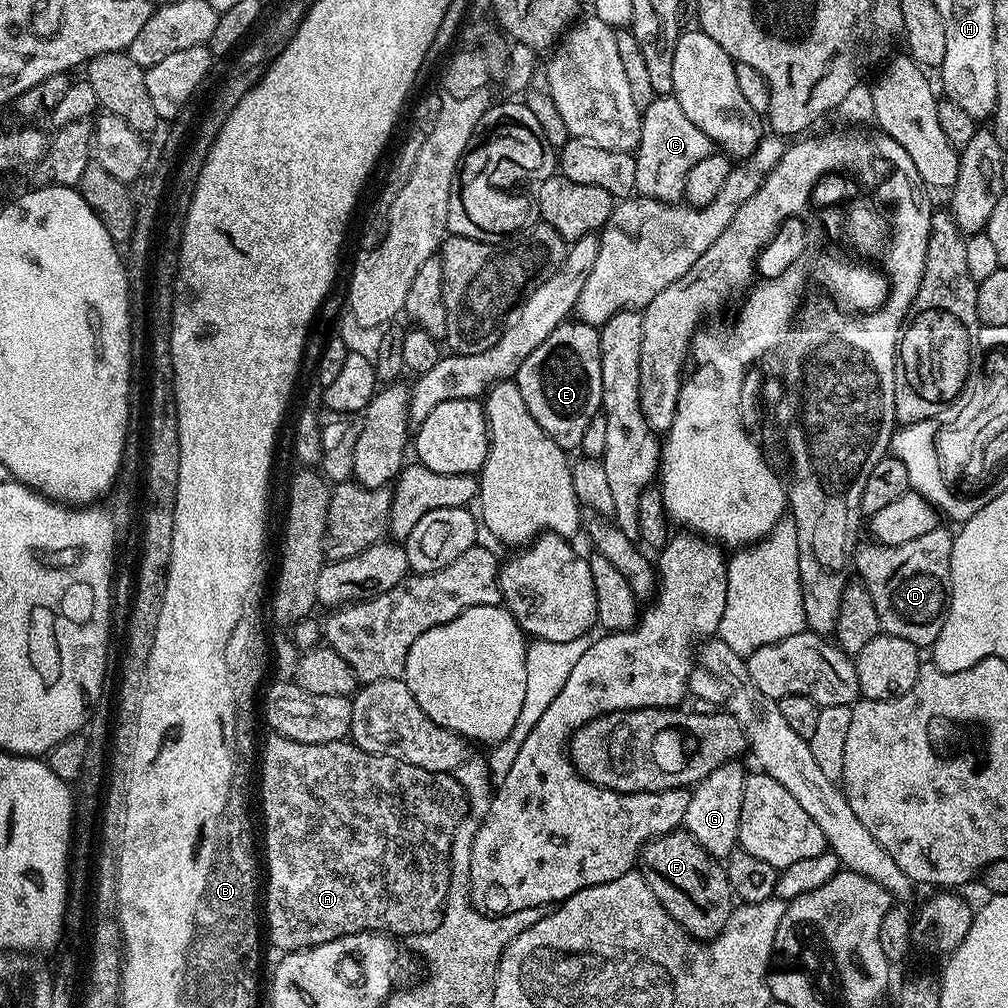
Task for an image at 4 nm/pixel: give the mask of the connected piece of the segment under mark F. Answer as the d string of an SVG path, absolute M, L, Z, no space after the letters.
M677 829L644 844L638 857L638 870L654 891L655 897L662 902L666 914L670 914L676 919L695 940L705 942L714 940L727 926L734 907L734 897L729 886L727 869L715 857L711 857L685 829Z

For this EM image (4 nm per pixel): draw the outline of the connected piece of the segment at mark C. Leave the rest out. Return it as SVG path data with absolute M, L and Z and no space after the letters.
M662 96L650 102L650 106L643 109L640 117L640 138L639 143L634 148L636 158L636 186L635 191L641 197L650 200L662 200L666 204L675 205L684 195L684 183L686 174L697 162L702 162L702 158L712 155L714 145L712 140L682 114L682 106L672 96Z

